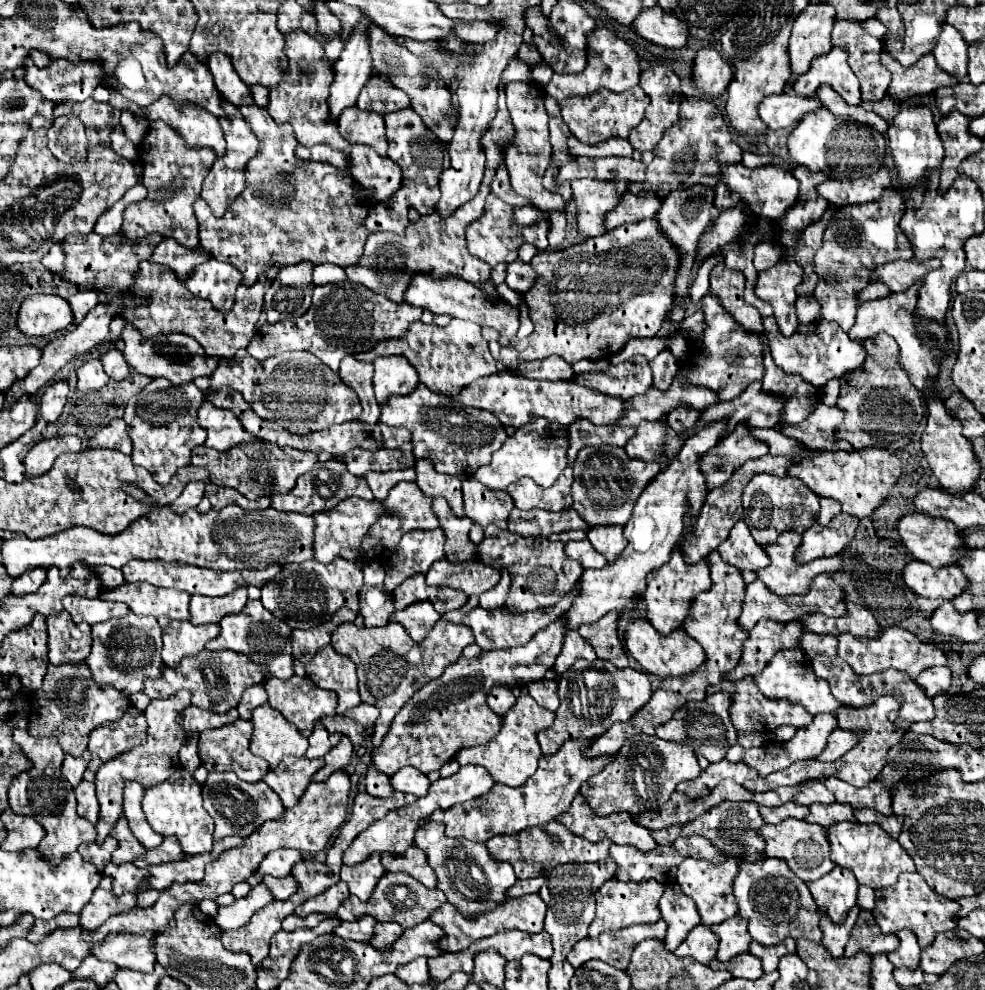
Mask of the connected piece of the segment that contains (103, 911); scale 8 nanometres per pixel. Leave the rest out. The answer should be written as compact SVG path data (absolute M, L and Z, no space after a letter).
M102 875L98 889L94 891L94 895L88 901L88 905L84 907L84 911L80 913L80 925L94 929L94 927L102 925L106 919L110 919L112 915L134 909L136 901L138 901L136 893L114 895L112 893L112 879L108 875Z

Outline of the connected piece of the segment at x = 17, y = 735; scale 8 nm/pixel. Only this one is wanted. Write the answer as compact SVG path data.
M14 731L14 741L22 747L22 751L32 759L34 769L24 771L20 777L12 781L12 787L8 789L10 797L10 809L16 815L30 815L36 819L44 831L46 837L40 841L40 853L42 857L56 867L64 861L64 855L78 849L80 843L94 843L96 841L96 829L76 813L76 795L68 779L60 775L60 767L64 761L64 751L56 743L56 739L32 739L26 731Z

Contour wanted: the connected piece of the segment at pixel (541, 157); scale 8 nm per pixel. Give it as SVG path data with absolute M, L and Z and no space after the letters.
M514 81L504 87L504 93L506 93L506 103L508 103L512 123L516 127L514 139L502 147L502 159L504 159L504 165L508 167L512 189L518 195L526 197L540 211L566 213L564 199L558 193L550 193L542 187L542 177L548 169L550 153L552 153L552 145L548 141L548 115L544 107L544 91L534 81L528 81L528 83Z

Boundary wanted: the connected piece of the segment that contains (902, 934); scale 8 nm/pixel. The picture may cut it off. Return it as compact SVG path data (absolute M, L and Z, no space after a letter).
M898 931L896 933L900 939L900 947L892 953L888 953L888 959L894 967L908 967L916 969L920 961L920 945L916 941L916 935L912 931Z

